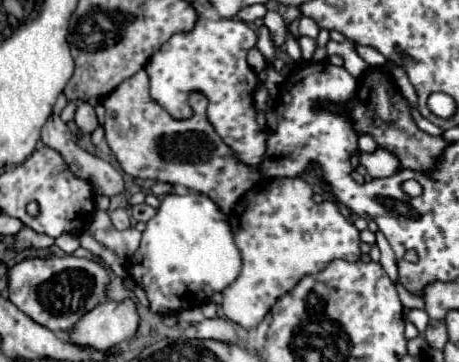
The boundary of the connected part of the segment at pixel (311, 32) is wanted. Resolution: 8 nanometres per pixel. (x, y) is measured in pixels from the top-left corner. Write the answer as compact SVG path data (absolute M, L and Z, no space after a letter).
M300 18L300 26L298 26L298 32L302 36L310 36L310 38L316 38L318 36L318 24L312 20L312 18Z

